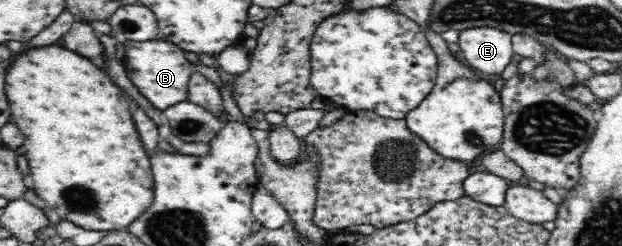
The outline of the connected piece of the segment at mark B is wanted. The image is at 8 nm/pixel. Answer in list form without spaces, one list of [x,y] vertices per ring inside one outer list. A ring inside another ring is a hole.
[[[159,38],[144,42],[125,40],[123,45],[126,76],[138,88],[140,94],[154,105],[154,108],[163,111],[173,104],[187,100],[188,83],[195,70],[177,44]]]

